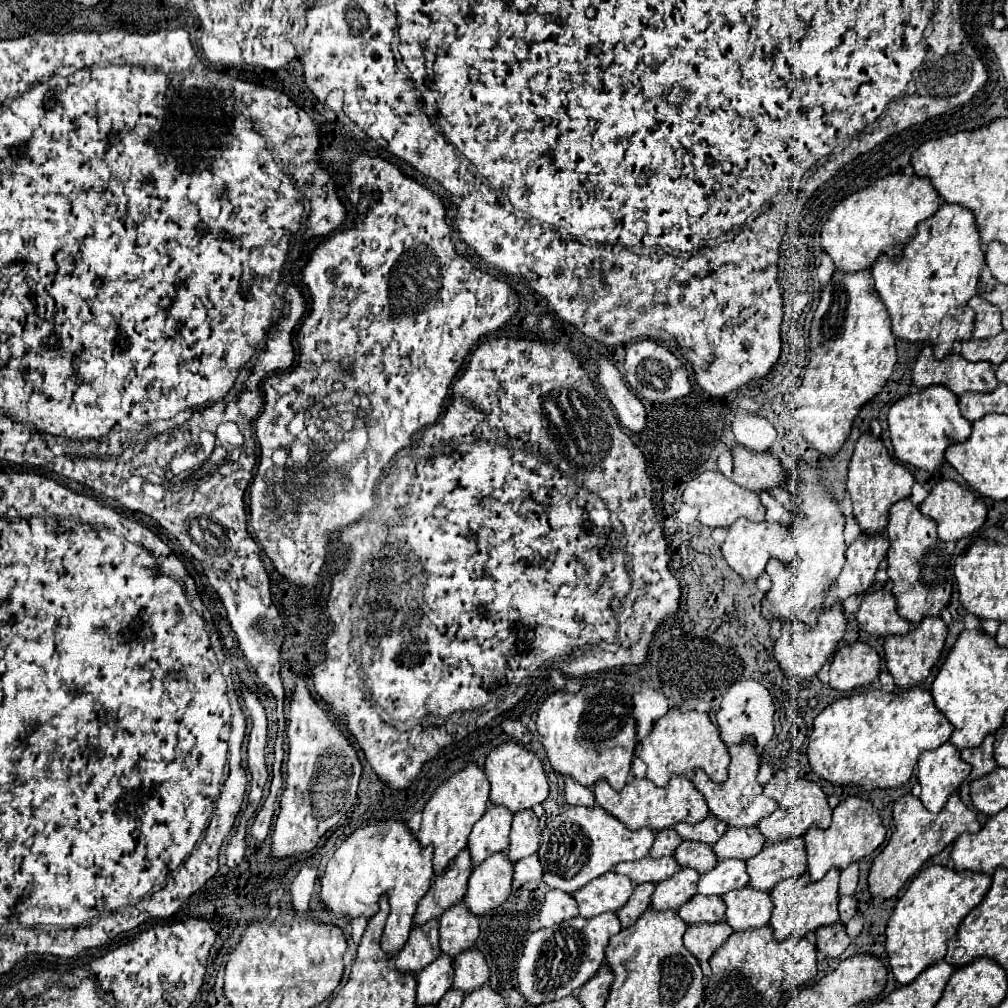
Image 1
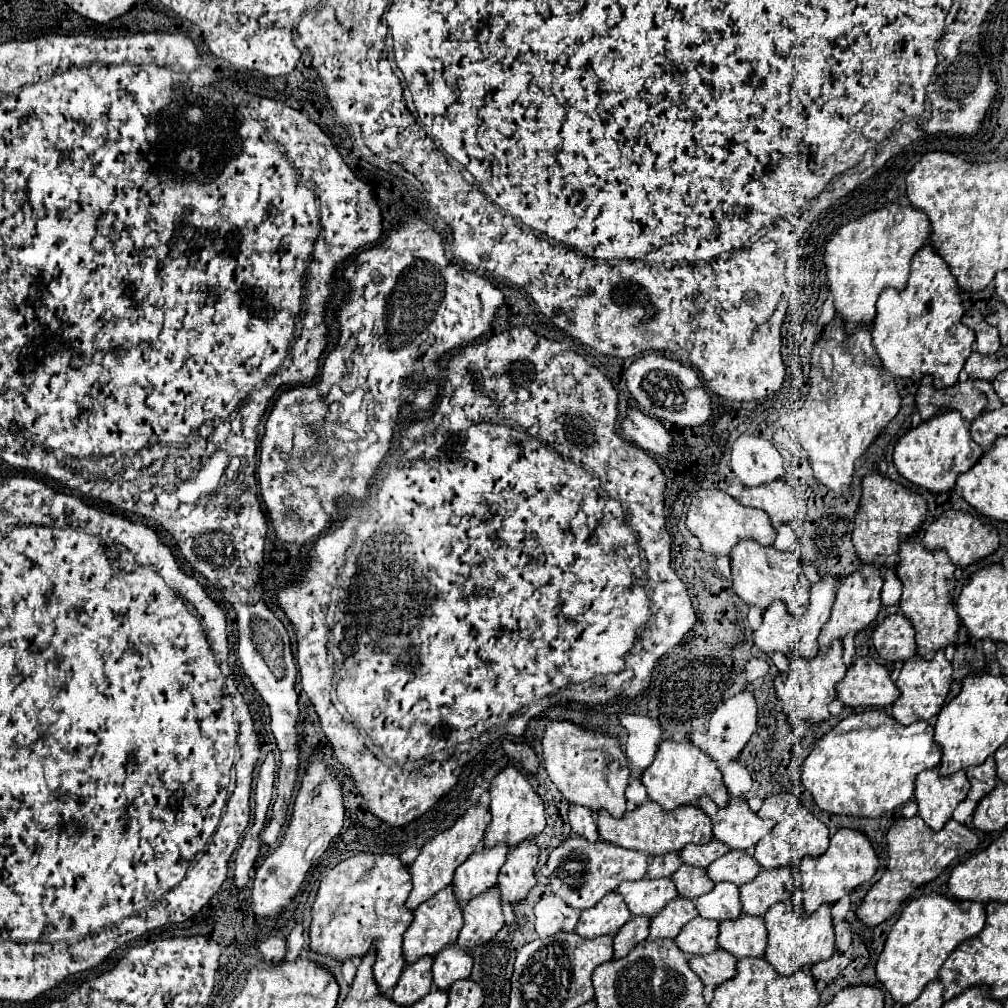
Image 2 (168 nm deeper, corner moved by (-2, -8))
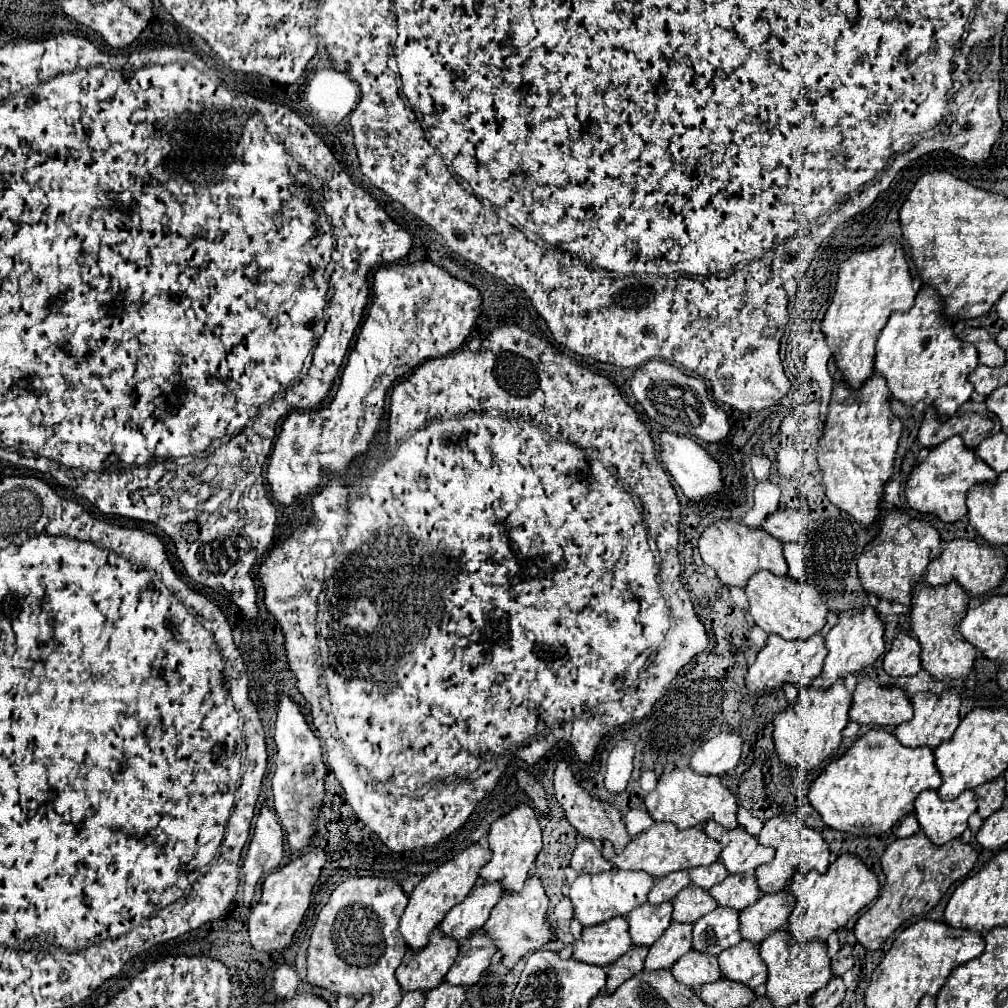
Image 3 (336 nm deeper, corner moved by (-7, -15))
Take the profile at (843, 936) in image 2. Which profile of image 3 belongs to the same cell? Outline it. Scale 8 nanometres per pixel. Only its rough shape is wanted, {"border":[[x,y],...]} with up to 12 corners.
{"border":[[841,948],[831,958],[831,972],[843,976],[853,966],[851,948]]}

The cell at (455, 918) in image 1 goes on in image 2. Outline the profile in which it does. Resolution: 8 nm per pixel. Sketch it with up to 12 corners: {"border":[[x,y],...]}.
{"border":[[448,943],[432,965],[434,987],[470,975],[472,953]]}

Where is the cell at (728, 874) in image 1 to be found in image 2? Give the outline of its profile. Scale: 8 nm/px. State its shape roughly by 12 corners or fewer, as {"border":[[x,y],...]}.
{"border":[[716,883],[696,899],[698,915],[716,921],[742,913],[740,889]]}

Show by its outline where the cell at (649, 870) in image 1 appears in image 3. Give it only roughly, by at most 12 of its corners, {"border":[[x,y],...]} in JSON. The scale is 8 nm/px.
{"border":[[641,904],[627,916],[635,946],[653,946],[671,924],[671,904]]}

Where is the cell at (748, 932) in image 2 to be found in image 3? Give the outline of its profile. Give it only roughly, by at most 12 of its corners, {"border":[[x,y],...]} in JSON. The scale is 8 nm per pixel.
{"border":[[743,942],[721,952],[727,980],[751,990],[765,984],[759,948]]}

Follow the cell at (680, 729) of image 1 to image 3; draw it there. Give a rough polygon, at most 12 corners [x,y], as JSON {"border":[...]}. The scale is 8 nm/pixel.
{"border":[[663,774],[645,798],[679,830],[737,828],[737,800],[715,776]]}

